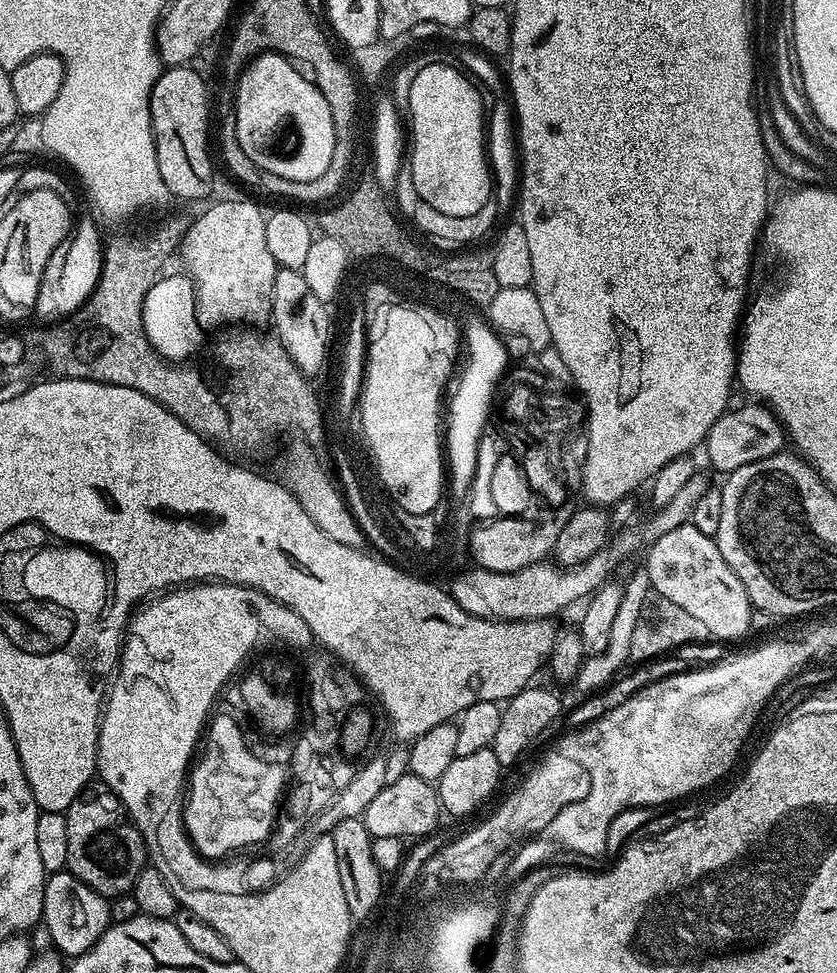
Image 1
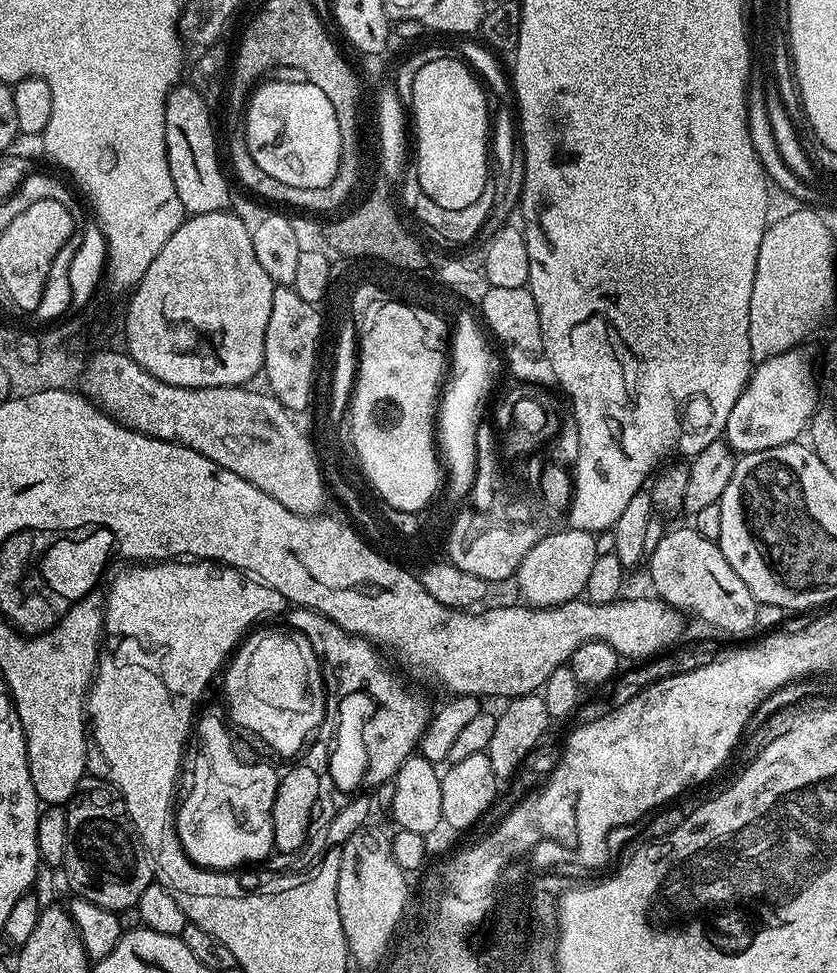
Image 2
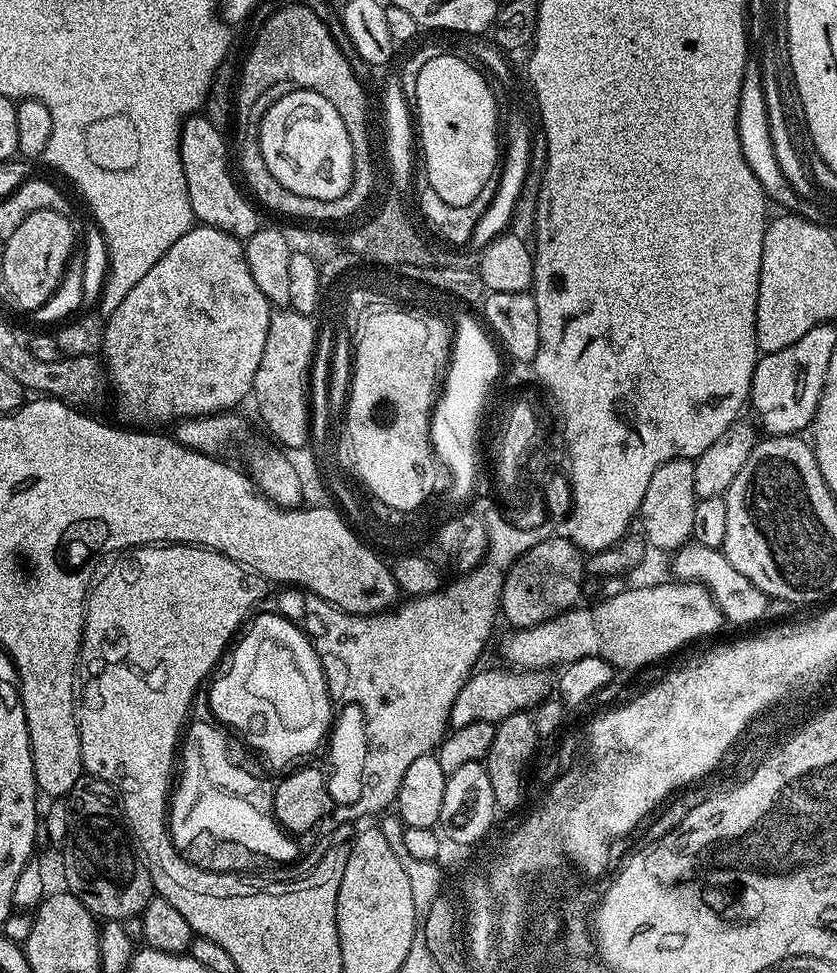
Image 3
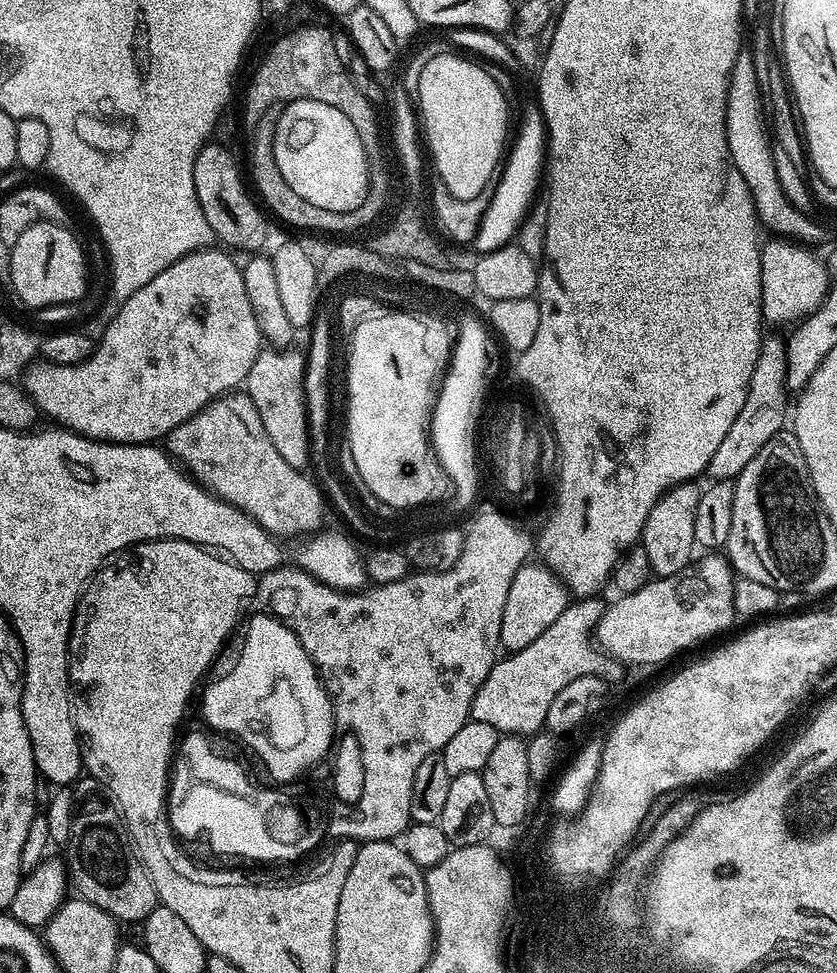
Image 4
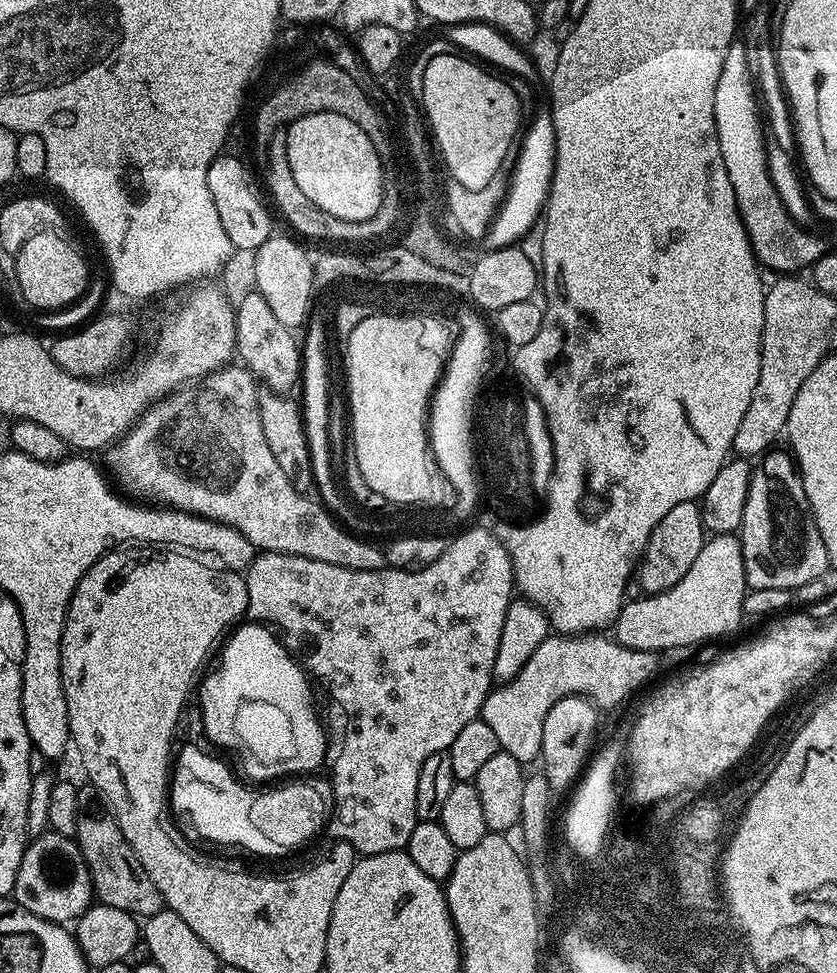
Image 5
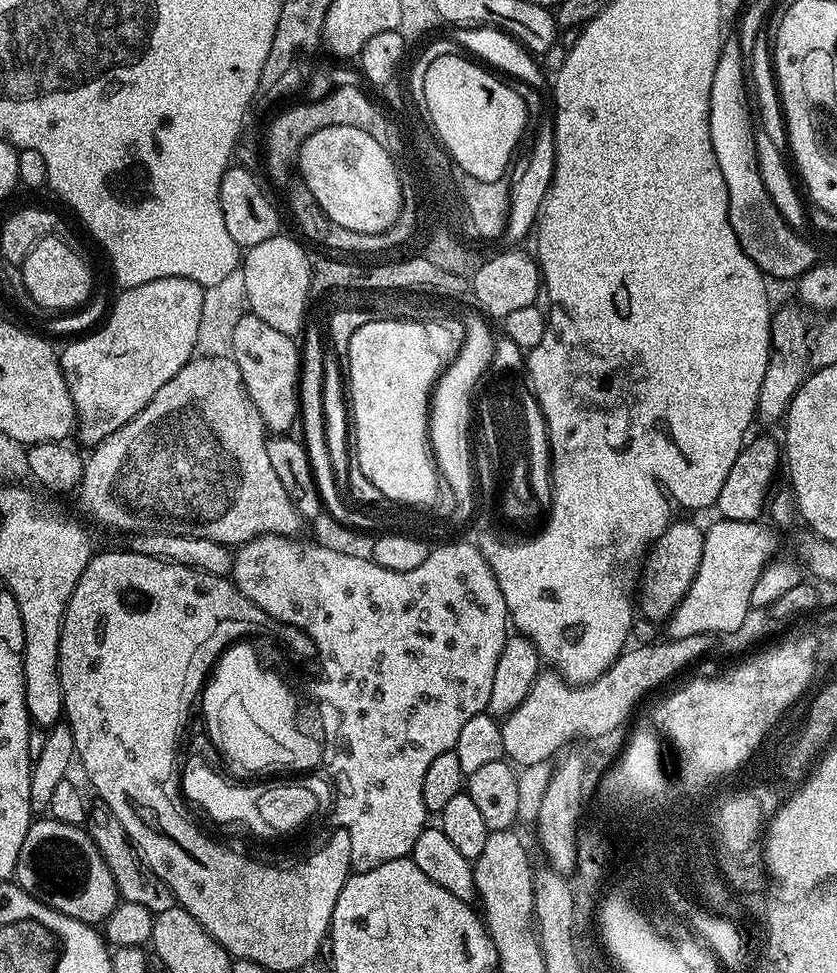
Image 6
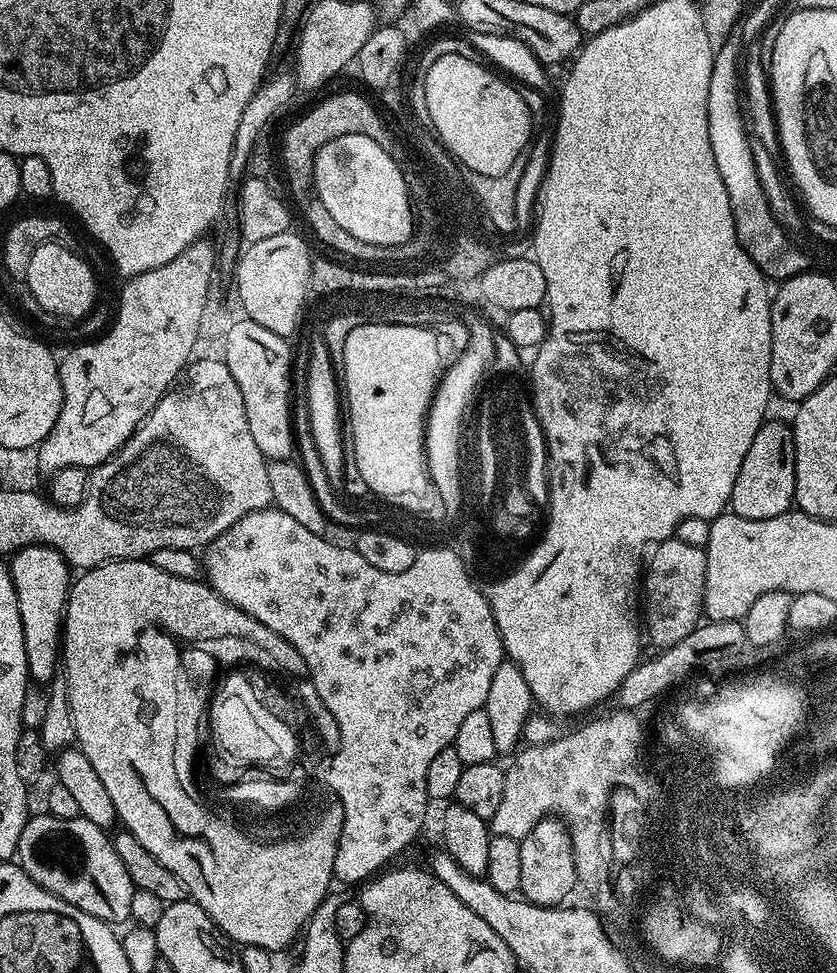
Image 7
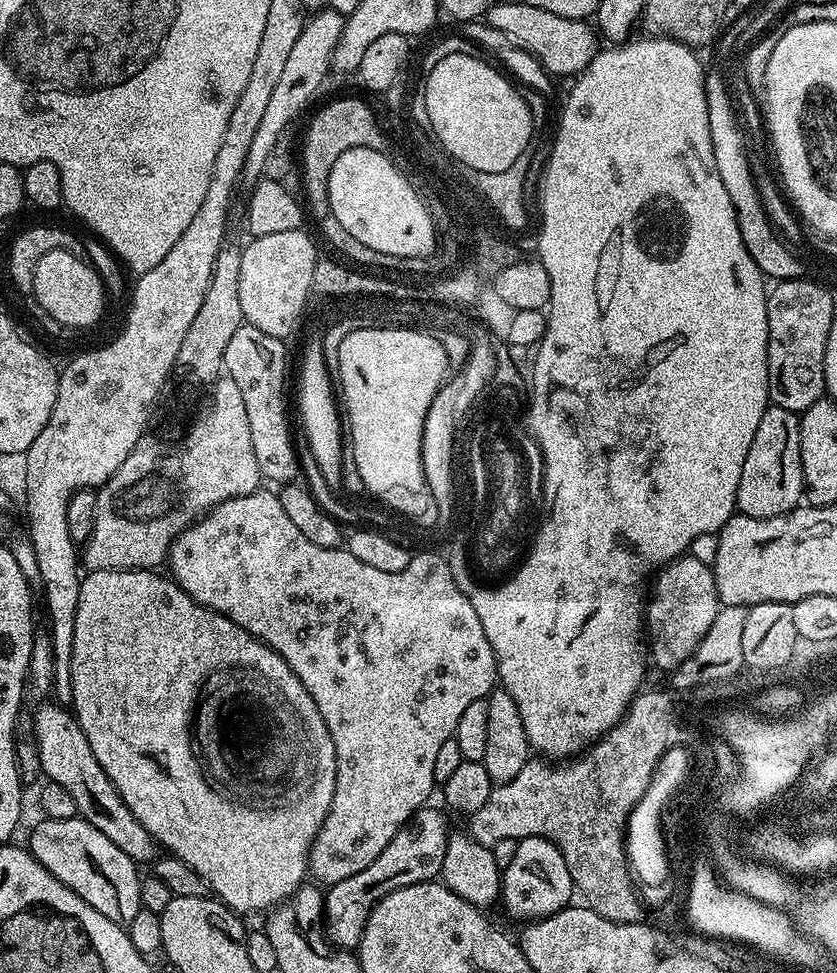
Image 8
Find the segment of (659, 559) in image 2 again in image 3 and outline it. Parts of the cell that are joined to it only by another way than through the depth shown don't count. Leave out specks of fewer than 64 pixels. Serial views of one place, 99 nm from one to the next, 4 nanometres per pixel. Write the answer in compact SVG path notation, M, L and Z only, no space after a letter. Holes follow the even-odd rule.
M689 542L683 548L677 549L671 558L673 558L673 577L676 580L689 580L708 589L729 625L756 624L759 620L765 619L769 597L762 590L758 590L758 586L754 586L750 578L738 574L738 570L730 566L721 549L707 548L701 544Z

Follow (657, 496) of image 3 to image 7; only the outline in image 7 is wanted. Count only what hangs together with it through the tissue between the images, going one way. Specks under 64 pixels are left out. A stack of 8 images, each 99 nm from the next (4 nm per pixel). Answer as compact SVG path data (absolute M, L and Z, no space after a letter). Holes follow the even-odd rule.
M678 536L659 541L655 548L657 549L653 552L648 568L645 567L642 576L642 624L647 641L649 638L655 649L663 650L677 645L701 623L706 582L706 550L701 545L694 546L678 539Z

